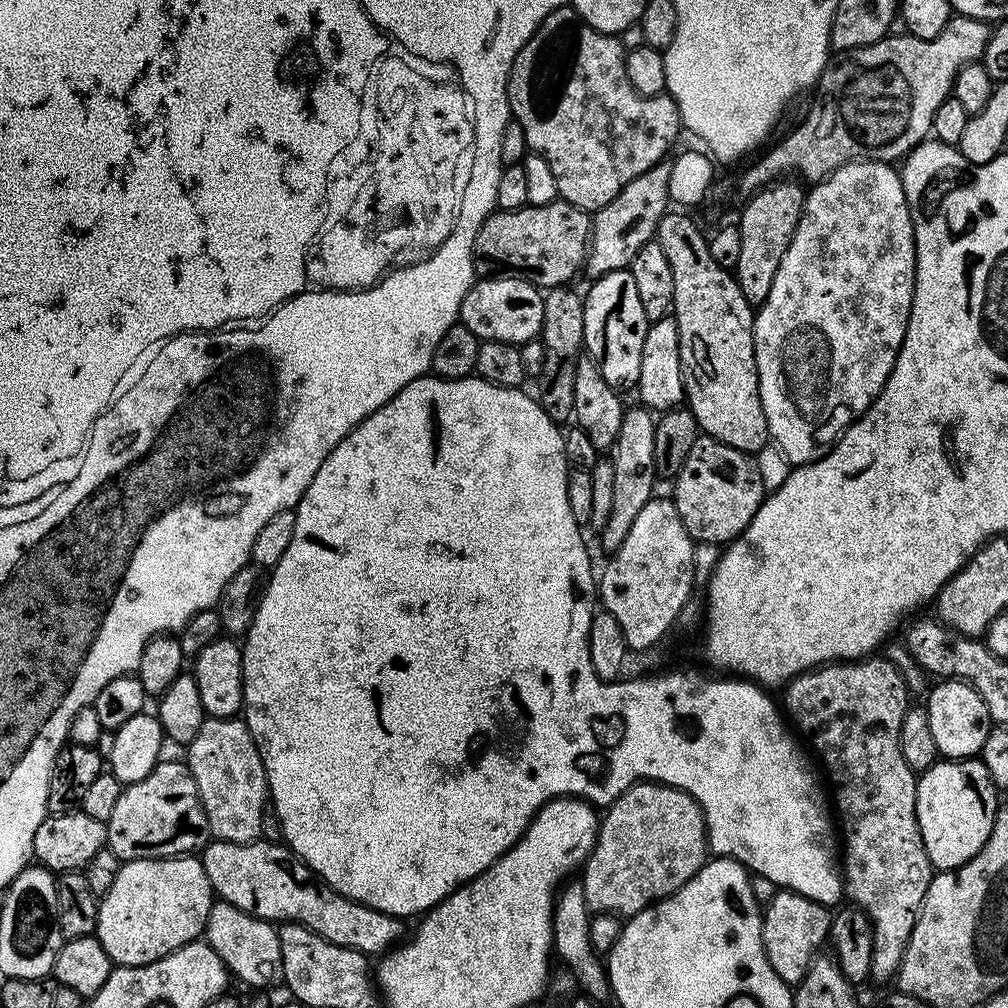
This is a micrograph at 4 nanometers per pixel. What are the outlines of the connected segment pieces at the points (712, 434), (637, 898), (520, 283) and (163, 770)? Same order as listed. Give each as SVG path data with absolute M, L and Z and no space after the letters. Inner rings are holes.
M668 210L657 224L655 243L662 246L666 262L670 262L670 274L674 278L671 315L678 326L682 382L686 408L692 411L696 424L705 437L736 448L739 452L755 454L769 443L768 423L762 410L760 383L752 337L753 305L738 286L735 275L715 262L710 254L709 237L683 211Z
M652 783L633 784L614 803L607 805L605 812L608 813L603 813L596 845L582 865L584 900L593 913L610 912L621 918L631 918L642 909L673 896L709 859L708 831L696 799L681 788L673 788L671 783Z
M499 274L493 275L493 280L477 279L462 302L458 320L481 342L496 340L521 346L540 336L544 324L544 297L541 289L528 280L502 278Z
M167 760L150 770L142 782L134 782L121 791L114 811L106 822L106 846L122 862L166 860L170 856L196 854L210 840L206 810L187 763L175 764Z

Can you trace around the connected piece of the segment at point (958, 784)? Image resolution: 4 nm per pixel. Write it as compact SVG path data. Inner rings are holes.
M944 758L939 762L941 764L932 764L924 773L922 771L919 773L916 781L916 817L924 849L933 869L947 870L960 868L963 864L973 860L978 850L982 850L982 846L990 838L990 830L994 826L998 807L998 799L996 800L998 789L980 758L963 760Z

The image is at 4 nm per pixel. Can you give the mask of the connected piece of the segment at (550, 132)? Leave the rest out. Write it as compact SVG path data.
M571 6L559 8L557 12L551 12L548 17L538 26L538 30L522 46L518 58L512 63L512 73L508 75L508 111L511 119L522 126L522 134L525 136L527 151L536 153L550 168L550 173L554 174L554 182L557 183L557 197L570 202L574 206L583 208L589 214L595 214L600 208L610 203L612 199L626 186L627 183L647 177L648 172L664 155L677 147L676 139L682 133L680 123L680 111L674 102L674 98L667 94L659 96L643 96L630 86L630 78L626 78L626 62L624 61L625 49L620 43L619 35L608 35L592 29L591 26L584 23L579 13Z

